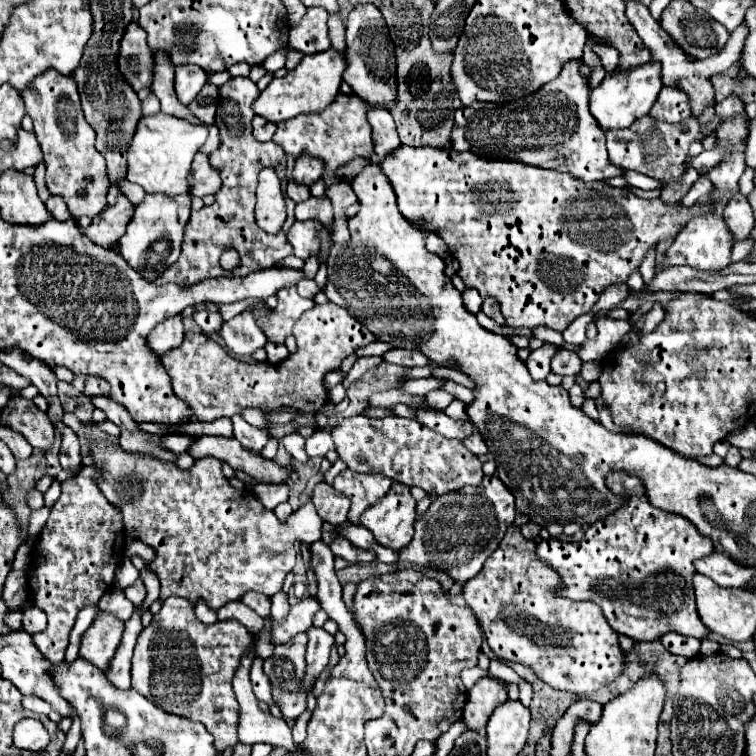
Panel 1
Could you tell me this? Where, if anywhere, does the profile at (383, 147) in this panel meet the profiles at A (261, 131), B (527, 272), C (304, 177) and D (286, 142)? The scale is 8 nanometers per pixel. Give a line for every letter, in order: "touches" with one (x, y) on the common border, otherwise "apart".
A: apart
B: touches (388, 153)
C: apart
D: touches (371, 132)

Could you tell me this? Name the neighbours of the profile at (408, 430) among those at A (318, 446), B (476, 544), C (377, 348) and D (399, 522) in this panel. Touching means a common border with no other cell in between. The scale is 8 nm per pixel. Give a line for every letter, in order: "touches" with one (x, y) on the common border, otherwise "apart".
A: touches (331, 438)
B: touches (460, 489)
C: apart
D: touches (402, 483)

